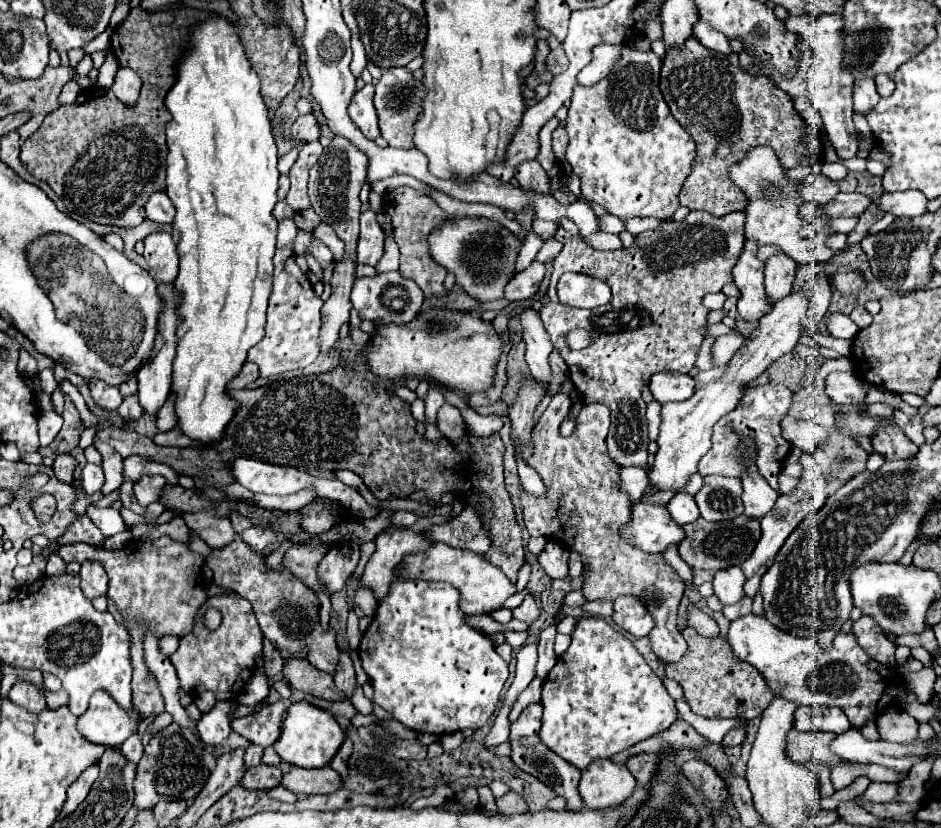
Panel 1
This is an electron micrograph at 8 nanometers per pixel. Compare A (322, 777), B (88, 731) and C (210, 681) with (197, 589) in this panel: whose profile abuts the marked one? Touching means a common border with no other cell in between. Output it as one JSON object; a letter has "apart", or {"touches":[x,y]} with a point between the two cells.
{"A":"apart","B":{"touches":[137,712]},"C":{"touches":[194,618]}}

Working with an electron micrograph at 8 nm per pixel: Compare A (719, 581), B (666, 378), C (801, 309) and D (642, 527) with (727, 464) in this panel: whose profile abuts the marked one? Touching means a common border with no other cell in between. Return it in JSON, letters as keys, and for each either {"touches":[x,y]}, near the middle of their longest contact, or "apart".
{"A":"apart","B":"apart","C":{"touches":[720,420]},"D":"apart"}

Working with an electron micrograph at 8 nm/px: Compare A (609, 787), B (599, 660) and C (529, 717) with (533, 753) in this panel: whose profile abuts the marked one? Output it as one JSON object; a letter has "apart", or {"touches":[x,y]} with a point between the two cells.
{"A":{"touches":[578,790]},"B":{"touches":[557,753]},"C":{"touches":[523,736]}}

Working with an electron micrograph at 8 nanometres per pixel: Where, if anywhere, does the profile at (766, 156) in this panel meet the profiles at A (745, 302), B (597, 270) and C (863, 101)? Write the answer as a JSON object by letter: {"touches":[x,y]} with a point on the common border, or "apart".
{"A":{"touches":[752,240]},"B":{"touches":[744,225]},"C":"apart"}

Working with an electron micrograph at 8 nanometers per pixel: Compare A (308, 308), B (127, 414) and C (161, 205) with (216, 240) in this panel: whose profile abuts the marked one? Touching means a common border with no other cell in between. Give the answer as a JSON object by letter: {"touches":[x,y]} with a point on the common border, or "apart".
{"A":{"touches":[267,306]},"B":{"touches":[139,403]},"C":{"touches":[173,205]}}

